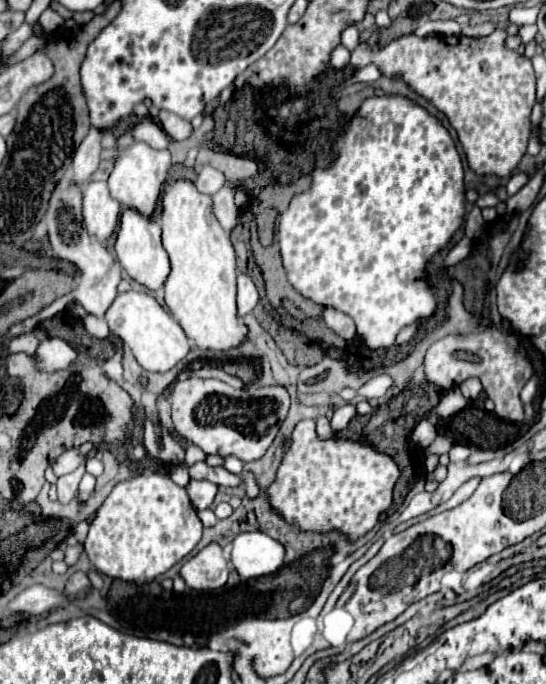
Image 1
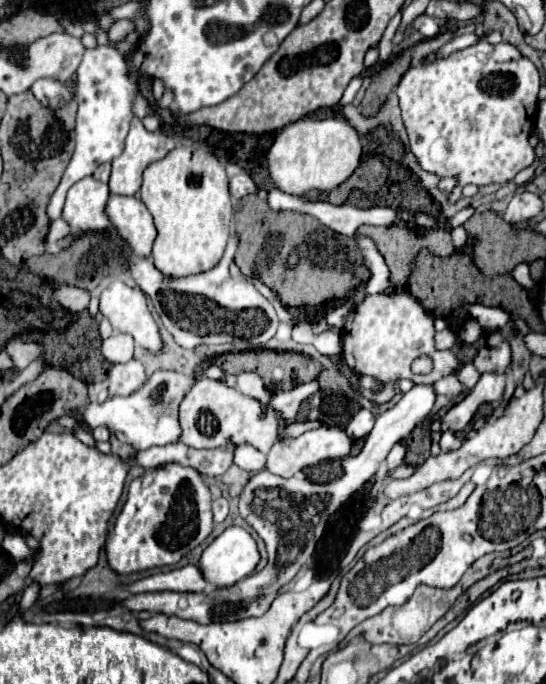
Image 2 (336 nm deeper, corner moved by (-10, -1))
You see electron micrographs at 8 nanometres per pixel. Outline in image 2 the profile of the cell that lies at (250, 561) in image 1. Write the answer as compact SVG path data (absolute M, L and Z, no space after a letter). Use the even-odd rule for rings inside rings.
M228 527L202 551L198 567L200 567L200 573L206 583L224 589L224 587L232 587L242 577L250 575L254 571L254 567L258 565L258 561L260 561L260 555L258 555L258 547L256 547L256 541L252 539L252 535L248 531L244 531L242 527Z

